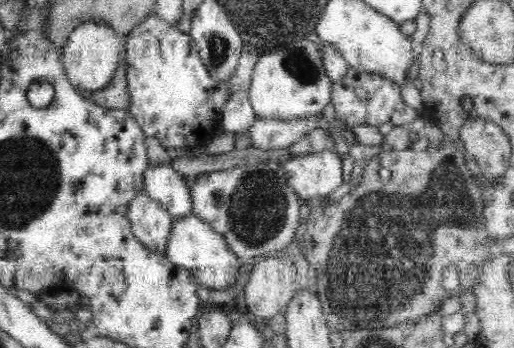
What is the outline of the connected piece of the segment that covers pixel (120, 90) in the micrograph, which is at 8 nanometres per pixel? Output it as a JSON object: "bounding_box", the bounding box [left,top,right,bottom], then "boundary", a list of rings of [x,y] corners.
{"bounding_box":[91,48,131,109],"boundary":[[[125,48],[122,50],[119,66],[115,71],[115,76],[105,88],[98,91],[92,91],[91,99],[101,108],[117,108],[127,109],[131,102],[131,97],[128,93],[125,63]]]}

